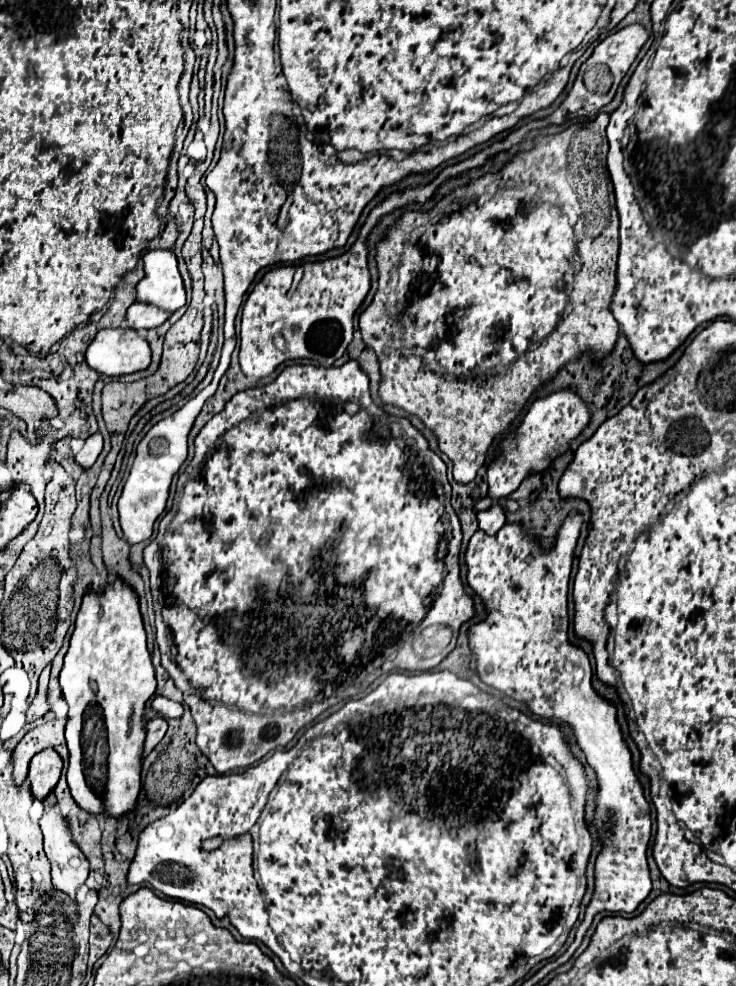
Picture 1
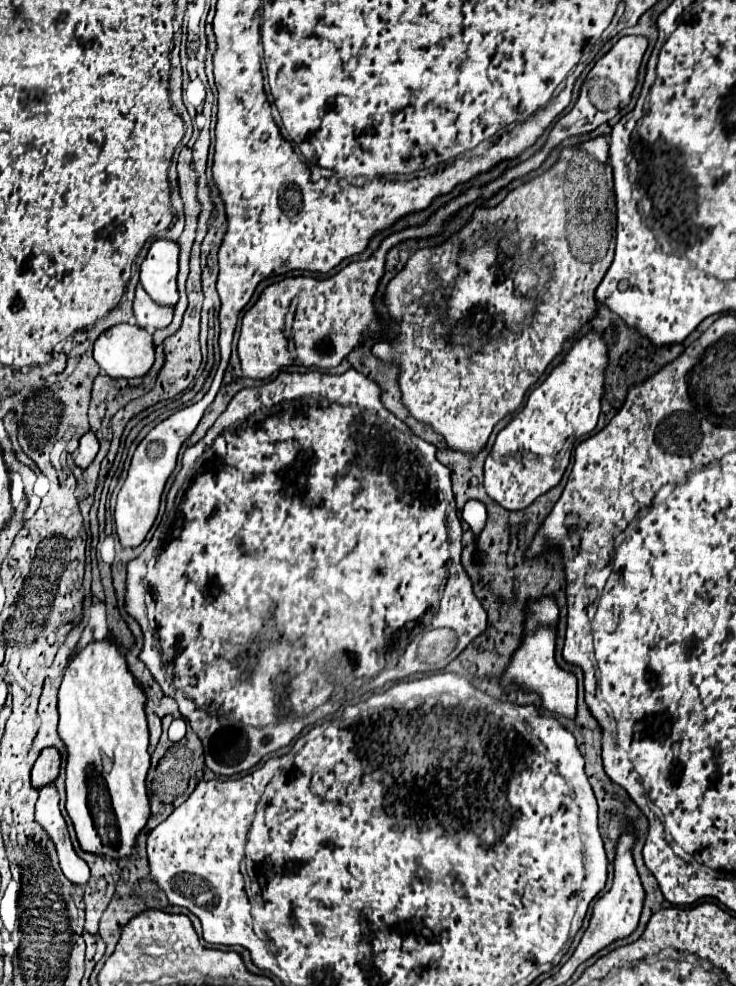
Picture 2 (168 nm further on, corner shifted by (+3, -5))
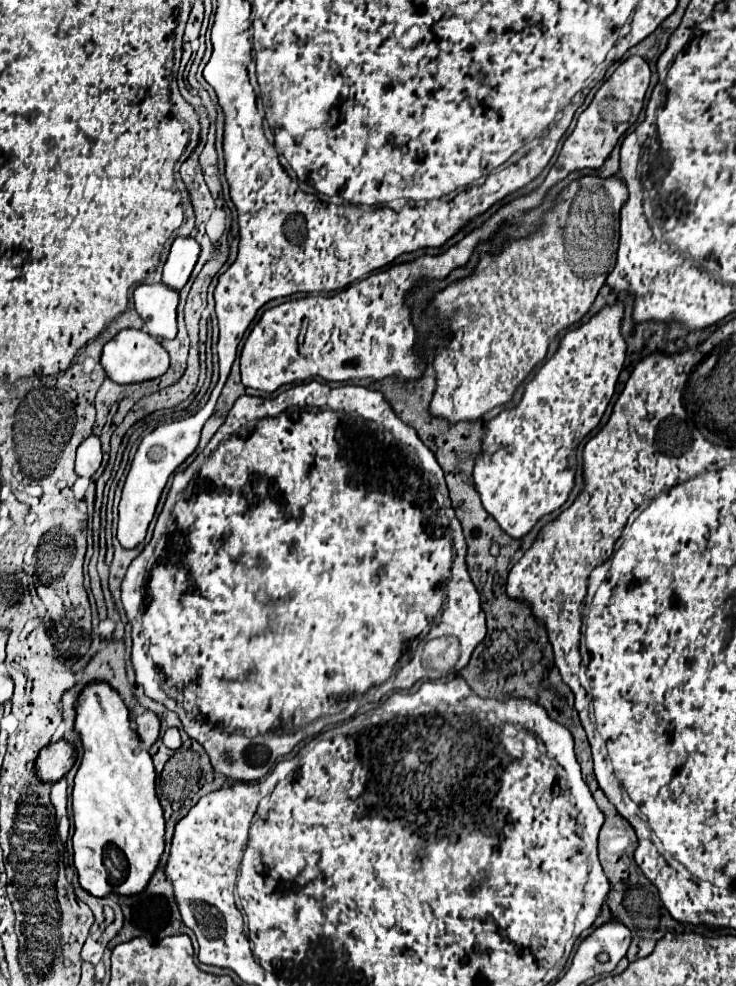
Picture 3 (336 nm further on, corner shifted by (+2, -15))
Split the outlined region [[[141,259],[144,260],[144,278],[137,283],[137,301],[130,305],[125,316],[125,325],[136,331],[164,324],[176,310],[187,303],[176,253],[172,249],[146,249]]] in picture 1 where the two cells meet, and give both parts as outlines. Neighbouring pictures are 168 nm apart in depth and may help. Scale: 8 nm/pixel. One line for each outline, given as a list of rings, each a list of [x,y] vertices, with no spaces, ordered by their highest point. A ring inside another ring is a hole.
[[[146,249],[143,253],[144,278],[136,285],[137,301],[176,312],[187,303],[176,253],[172,249]]]
[[[134,301],[125,316],[125,325],[138,331],[160,326],[172,316],[168,309],[158,308],[144,301]]]

